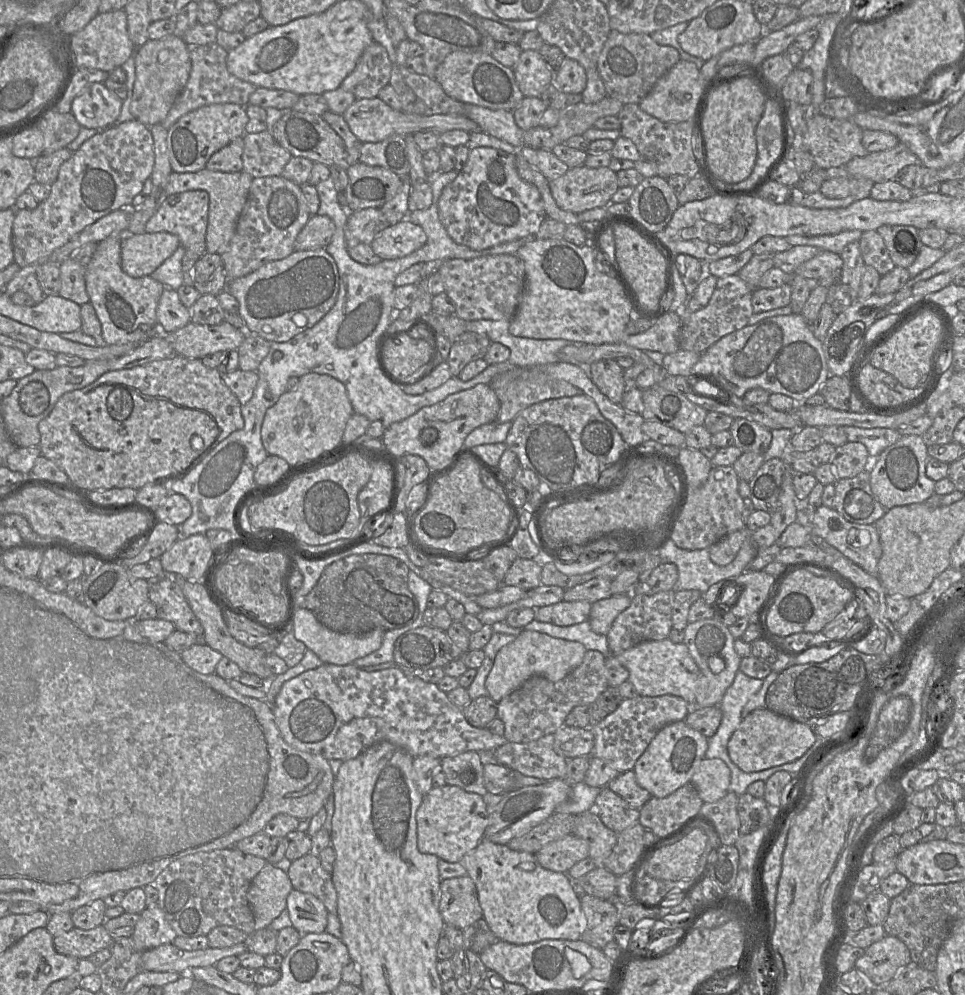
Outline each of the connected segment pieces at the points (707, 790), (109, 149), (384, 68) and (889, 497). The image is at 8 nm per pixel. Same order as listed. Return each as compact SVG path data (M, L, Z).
M703 758L691 782L704 803L716 802L729 792L730 769L719 758Z
M133 119L114 124L82 143L59 169L56 181L50 186L48 198L35 209L18 209L12 227L14 263L23 268L49 257L73 236L109 213L132 207L133 198L142 190L144 182L151 177L154 166L154 146L150 127Z
M373 41L362 53L354 70L343 80L340 87L351 92L357 100L378 97L381 88L389 84L392 63L386 49Z
M902 436L893 445L884 449L869 466L870 488L886 509L913 503L924 503L934 494L935 481L926 475L927 446L922 436Z

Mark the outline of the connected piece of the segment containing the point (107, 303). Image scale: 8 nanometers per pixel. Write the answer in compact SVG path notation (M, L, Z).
M112 234L99 242L85 268L86 291L100 321L101 343L141 344L158 334L157 307L165 286L152 276L130 277L121 267L123 234Z

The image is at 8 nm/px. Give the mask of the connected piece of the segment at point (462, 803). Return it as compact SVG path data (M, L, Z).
M453 785L432 787L416 812L417 847L421 853L434 854L447 862L460 862L484 837L491 810L482 796Z

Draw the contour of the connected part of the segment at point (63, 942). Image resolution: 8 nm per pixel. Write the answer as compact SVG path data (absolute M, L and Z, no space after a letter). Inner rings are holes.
M103 924L89 930L74 927L53 938L58 953L78 959L88 958L104 948L111 948L112 953L114 941Z

